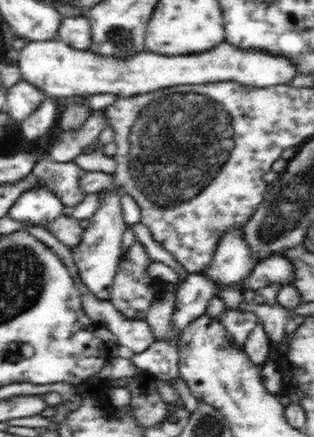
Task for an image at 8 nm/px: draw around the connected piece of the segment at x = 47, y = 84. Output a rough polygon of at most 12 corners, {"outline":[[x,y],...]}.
{"outline":[[225,41],[128,58],[26,42],[21,80],[60,102],[178,85],[255,88],[298,75],[285,56]]}

